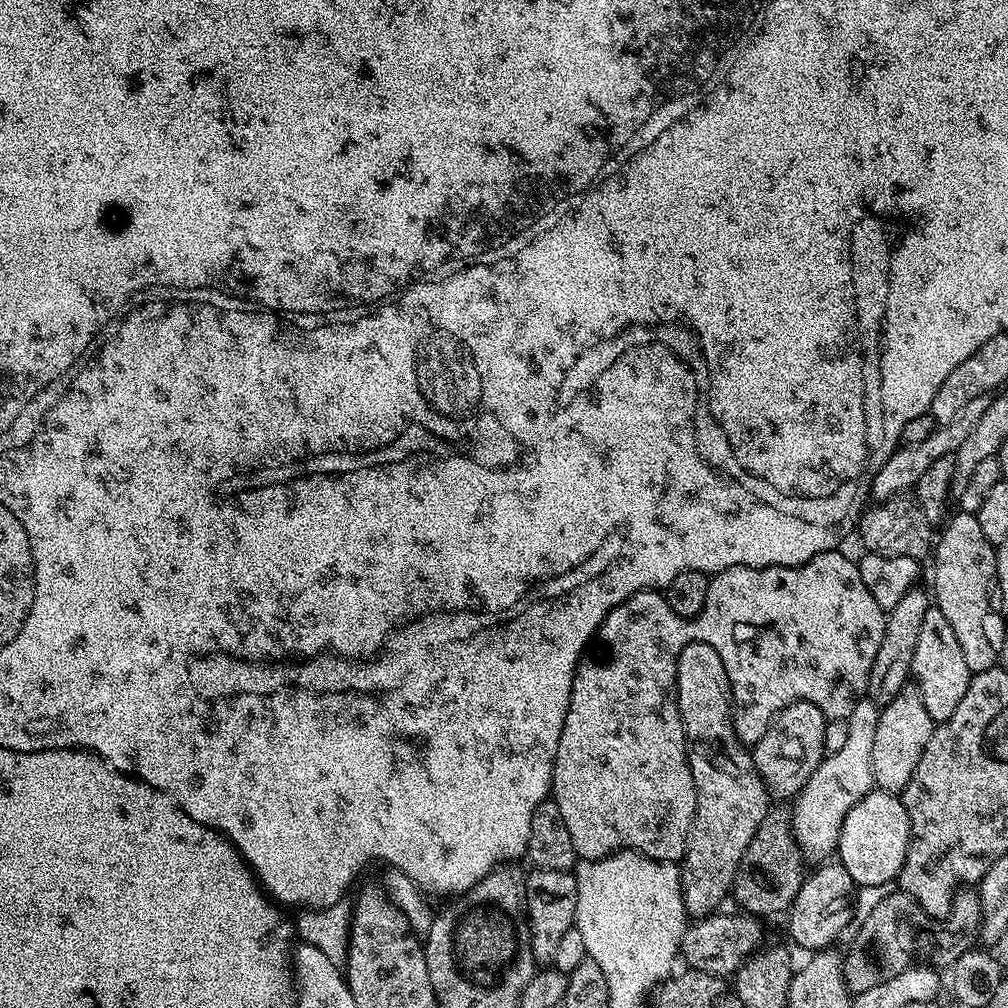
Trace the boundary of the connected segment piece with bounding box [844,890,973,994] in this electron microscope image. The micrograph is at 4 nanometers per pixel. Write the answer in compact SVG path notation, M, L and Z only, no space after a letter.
M892 890L874 910L870 910L865 920L859 921L860 929L852 940L852 950L846 956L844 977L848 979L851 993L865 992L870 986L878 986L894 974L913 967L916 956L925 956L929 965L940 970L951 969L956 959L973 947L973 937L968 932L961 934L952 925L927 916L910 894Z

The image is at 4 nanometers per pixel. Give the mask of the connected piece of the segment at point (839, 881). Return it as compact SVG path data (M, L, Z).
M824 862L816 873L809 875L798 890L792 907L786 913L788 932L800 948L808 950L828 950L844 932L844 927L854 920L854 897L858 886L850 874L838 862Z

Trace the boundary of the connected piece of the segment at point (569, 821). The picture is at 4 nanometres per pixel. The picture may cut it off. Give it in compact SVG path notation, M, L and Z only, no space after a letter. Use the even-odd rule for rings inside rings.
M840 550L823 552L794 568L738 566L716 572L708 581L706 606L695 618L674 614L674 610L670 610L663 595L656 590L635 592L631 598L621 600L618 606L614 606L614 610L606 614L606 618L600 623L600 629L596 631L591 644L580 657L580 663L576 665L576 673L570 690L570 706L566 710L566 722L562 726L562 734L558 736L558 754L554 758L550 789L551 799L556 801L558 810L562 810L566 830L570 830L570 842L574 842L574 850L581 861L600 860L603 856L611 857L625 850L649 856L651 860L683 861L684 852L688 849L688 835L696 813L696 791L692 771L688 765L688 746L684 742L682 718L676 705L676 659L679 658L682 649L693 640L701 640L714 646L714 650L718 650L722 658L722 666L726 670L732 687L734 705L732 724L736 728L738 738L746 746L755 746L762 738L762 734L766 734L766 730L772 725L772 719L783 708L799 700L814 702L814 706L818 706L818 710L822 710L822 714L828 720L847 720L854 706L858 706L858 702L865 699L870 666L874 666L874 654L878 654L878 646L882 646L882 634L886 630L886 612L878 606L878 602L874 602L874 594L866 590L866 582L862 582L859 563L855 559L851 560L850 557L843 556L842 553L843 551Z

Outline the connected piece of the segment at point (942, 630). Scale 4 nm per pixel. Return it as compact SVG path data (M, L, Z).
M928 607L922 630L918 634L918 643L914 645L911 679L926 706L926 714L930 714L933 722L950 718L950 714L958 710L958 702L962 702L962 694L966 694L972 678L973 673L968 671L966 661L962 659L962 646L958 646L958 638L946 614L942 614L938 607Z

